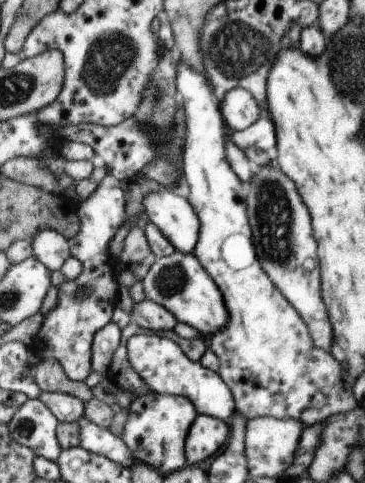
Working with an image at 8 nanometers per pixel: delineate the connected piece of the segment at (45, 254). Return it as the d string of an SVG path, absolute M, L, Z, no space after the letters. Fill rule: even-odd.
M42 229L36 235L32 235L30 247L32 247L32 257L36 257L52 271L60 269L70 257L68 239L52 229Z

